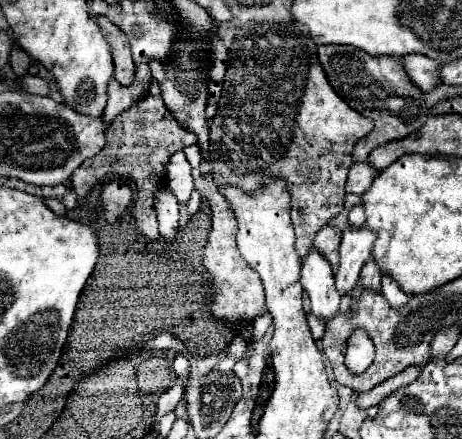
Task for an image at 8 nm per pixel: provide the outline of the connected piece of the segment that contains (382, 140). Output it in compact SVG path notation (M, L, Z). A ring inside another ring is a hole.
M320 46L318 48L320 64L328 76L332 88L362 116L370 118L376 126L376 132L370 132L354 146L352 162L368 164L370 152L392 140L402 140L408 134L414 134L428 120L428 106L424 102L424 92L408 78L402 62L392 56L370 56L364 50L354 46Z

